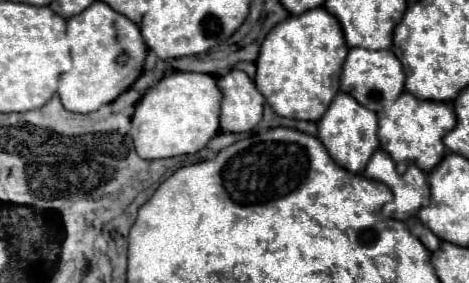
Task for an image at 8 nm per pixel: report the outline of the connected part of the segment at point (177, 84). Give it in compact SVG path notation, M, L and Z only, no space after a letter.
M171 72L163 76L137 102L131 118L131 138L137 154L143 160L157 160L199 152L219 132L219 104L221 92L211 74Z

